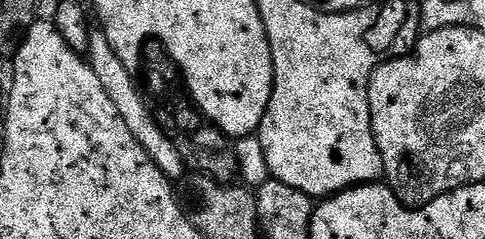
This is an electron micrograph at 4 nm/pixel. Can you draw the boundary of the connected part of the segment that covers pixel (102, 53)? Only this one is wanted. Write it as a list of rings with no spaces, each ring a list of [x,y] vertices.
[[[102,30],[90,33],[85,59],[90,64],[93,74],[97,74],[105,94],[109,94],[113,106],[117,106],[117,114],[121,114],[121,122],[125,122],[125,126],[129,126],[129,134],[133,134],[133,138],[137,138],[137,142],[143,147],[145,154],[149,154],[149,158],[157,166],[157,170],[161,170],[161,174],[165,174],[172,182],[182,180],[185,175],[185,165],[179,153],[178,143],[167,137],[168,133],[159,125],[156,113],[149,107],[132,69],[125,67],[121,58],[117,58],[117,50],[113,50],[113,46],[109,46],[109,38],[105,38]]]

